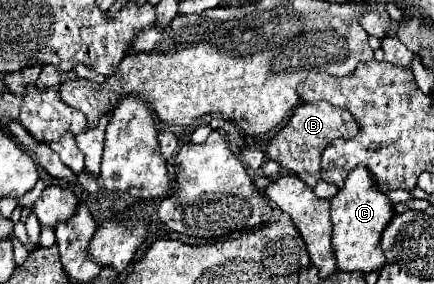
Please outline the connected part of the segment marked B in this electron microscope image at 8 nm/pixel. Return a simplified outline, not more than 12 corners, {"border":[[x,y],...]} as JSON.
{"border":[[327,101],[303,103],[267,157],[315,187],[321,153],[355,137],[357,119]]}

